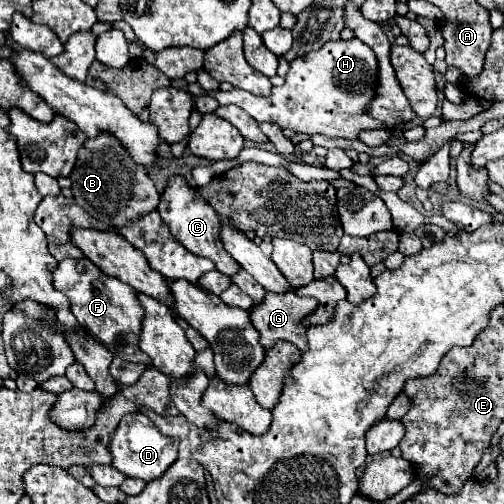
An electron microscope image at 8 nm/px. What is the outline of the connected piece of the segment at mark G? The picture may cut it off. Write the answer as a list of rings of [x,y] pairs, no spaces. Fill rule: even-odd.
[[[266,291],[264,303],[254,303],[254,307],[248,313],[250,313],[252,325],[260,333],[260,343],[264,347],[272,347],[278,339],[284,339],[284,341],[294,343],[300,351],[304,351],[306,349],[306,329],[308,327],[306,325],[300,325],[300,323],[316,307],[318,307],[318,301],[316,299],[312,299],[312,297],[300,297],[294,291],[286,291],[286,293],[280,293],[280,295]]]

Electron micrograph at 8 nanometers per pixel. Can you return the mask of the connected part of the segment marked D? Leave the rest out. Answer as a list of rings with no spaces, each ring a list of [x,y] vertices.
[[[128,413],[120,425],[116,427],[114,435],[112,435],[112,443],[110,443],[110,451],[112,451],[112,467],[116,467],[120,473],[124,473],[126,477],[138,477],[144,481],[154,481],[158,479],[178,457],[176,445],[170,437],[164,437],[154,423],[144,415],[144,413]]]

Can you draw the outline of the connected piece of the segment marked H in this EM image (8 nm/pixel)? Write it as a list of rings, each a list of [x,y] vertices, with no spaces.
[[[360,39],[328,41],[318,51],[304,57],[296,57],[286,73],[282,87],[272,87],[270,97],[258,97],[244,89],[232,89],[230,93],[210,93],[220,105],[238,105],[256,121],[278,125],[294,133],[322,133],[326,137],[358,139],[366,129],[388,129],[386,123],[368,117],[366,107],[376,95],[378,83],[378,59],[374,51]]]

